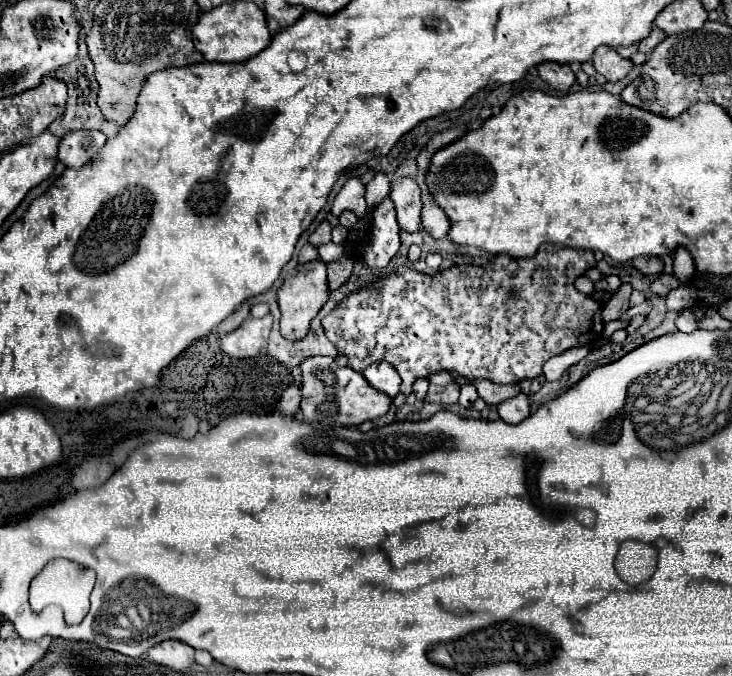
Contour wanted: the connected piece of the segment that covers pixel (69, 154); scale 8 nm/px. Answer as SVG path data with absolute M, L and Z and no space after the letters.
M77 130L63 136L57 158L69 168L81 168L105 144L105 134L99 130Z

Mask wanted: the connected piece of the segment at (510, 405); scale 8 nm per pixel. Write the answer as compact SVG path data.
M517 394L509 400L503 400L499 406L497 406L497 412L501 416L501 420L509 422L509 424L517 424L517 422L523 422L529 414L531 414L531 402L529 402L529 396L527 394Z

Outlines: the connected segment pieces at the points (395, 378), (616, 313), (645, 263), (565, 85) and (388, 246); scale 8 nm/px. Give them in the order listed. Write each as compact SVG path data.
M381 362L381 364L367 366L367 368L363 370L363 376L367 378L367 382L369 382L375 390L385 392L385 394L389 394L391 398L397 396L397 392L399 392L399 384L401 384L401 378L399 378L397 370L393 370L391 364Z
M623 284L615 294L613 298L603 306L603 322L611 322L611 320L619 320L621 314L629 308L629 296L631 296L631 286L629 284Z
M641 256L641 258L633 258L631 262L641 274L659 274L663 272L663 262L657 256Z
M543 62L537 66L537 72L541 80L545 80L551 88L555 90L569 90L575 84L575 74L567 64L557 64L557 62Z
M385 198L373 212L369 244L363 250L363 260L369 268L381 270L397 254L401 246L399 224L395 218L395 208L389 198Z

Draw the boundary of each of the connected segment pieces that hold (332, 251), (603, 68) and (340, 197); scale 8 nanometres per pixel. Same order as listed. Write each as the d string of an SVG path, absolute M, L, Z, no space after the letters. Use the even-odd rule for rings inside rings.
M333 242L318 247L319 259L325 263L339 259L344 254L344 246Z
M599 46L593 54L593 66L599 74L603 74L609 82L617 82L629 74L633 68L633 62L627 58L621 58L613 48Z
M359 178L347 180L347 184L335 196L335 202L331 206L331 214L335 218L339 218L339 214L343 210L353 210L359 218L363 218L363 214L365 214L365 198L363 198L363 194L365 194L365 186L361 184Z

